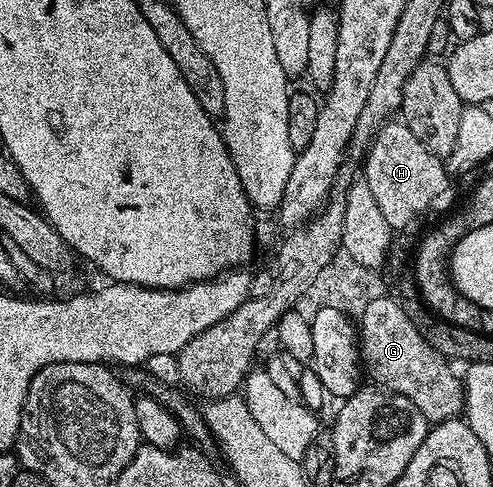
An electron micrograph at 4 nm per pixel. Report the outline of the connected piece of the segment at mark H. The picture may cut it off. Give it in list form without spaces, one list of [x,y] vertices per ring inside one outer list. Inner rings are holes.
[[[392,119],[379,129],[379,134],[365,154],[365,160],[365,180],[369,183],[369,191],[373,191],[373,199],[377,199],[377,207],[381,207],[385,223],[389,223],[392,231],[417,224],[419,217],[425,216],[431,208],[442,211],[452,208],[451,200],[455,197],[451,190],[452,174],[447,172],[446,164],[433,156],[425,143],[421,143],[421,139],[417,139],[417,135],[413,135],[402,120]]]

